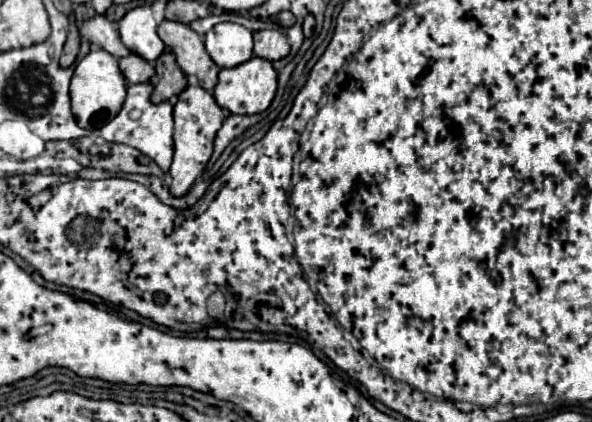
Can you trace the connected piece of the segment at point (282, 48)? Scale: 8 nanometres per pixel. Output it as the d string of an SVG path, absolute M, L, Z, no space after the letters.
M259 30L253 34L253 40L255 40L255 56L265 58L269 62L281 60L289 54L287 36L281 30Z

